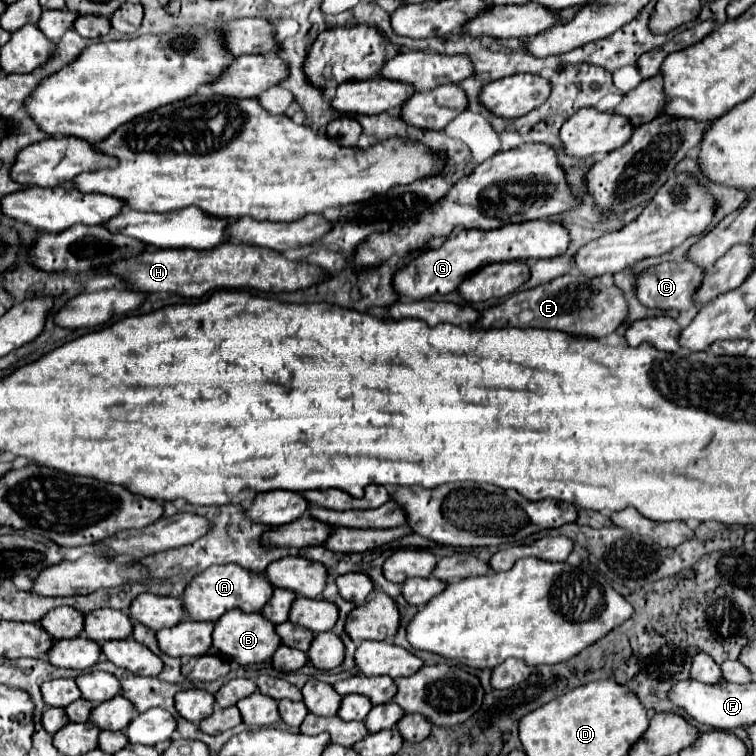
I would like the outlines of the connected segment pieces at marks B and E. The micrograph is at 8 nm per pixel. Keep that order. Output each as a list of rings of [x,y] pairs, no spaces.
[[[231,609],[229,613],[223,613],[215,621],[213,629],[213,647],[227,659],[237,661],[239,665],[253,665],[269,661],[275,653],[275,649],[281,645],[281,639],[275,633],[275,625],[261,617],[261,613],[243,613],[241,609]]]
[[[567,273],[551,283],[535,289],[519,291],[499,305],[481,311],[481,321],[471,325],[475,329],[499,329],[499,327],[537,327],[537,329],[561,329],[575,337],[601,339],[613,333],[627,317],[627,303],[621,291],[613,285],[611,277],[585,279],[581,273]]]

